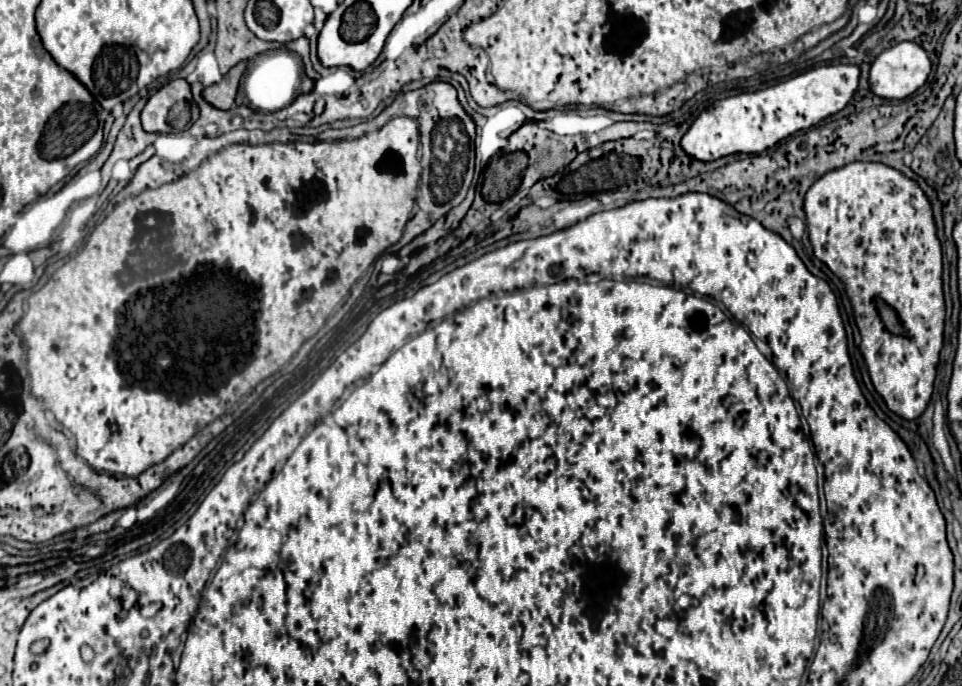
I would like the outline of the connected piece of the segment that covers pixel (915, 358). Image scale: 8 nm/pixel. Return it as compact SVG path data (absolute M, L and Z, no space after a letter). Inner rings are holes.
M855 161L825 173L809 187L805 193L805 217L815 257L823 261L845 285L847 297L853 305L855 323L861 333L861 353L865 357L873 387L893 413L903 419L917 419L925 411L933 393L945 321L941 245L935 235L933 213L927 197L901 171L883 163ZM875 297L881 297L895 309L903 325L899 335L885 329L875 307Z

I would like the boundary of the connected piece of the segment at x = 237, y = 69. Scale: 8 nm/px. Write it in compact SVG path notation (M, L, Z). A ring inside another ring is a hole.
M247 61L237 63L219 83L205 87L203 89L203 97L211 105L215 105L217 109L231 109L231 107L235 107L237 87L239 87L239 81L241 81L241 77L245 73L245 67L247 67Z

